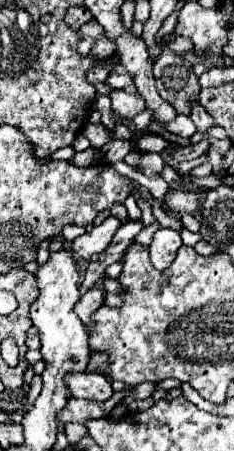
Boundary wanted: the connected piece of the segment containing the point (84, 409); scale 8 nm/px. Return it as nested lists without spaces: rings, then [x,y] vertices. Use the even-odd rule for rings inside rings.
[[[126,386],[122,391],[115,392],[104,403],[96,403],[96,401],[88,401],[88,399],[70,399],[68,405],[58,413],[58,421],[66,425],[66,423],[86,423],[90,419],[103,418],[132,392],[133,387]]]

